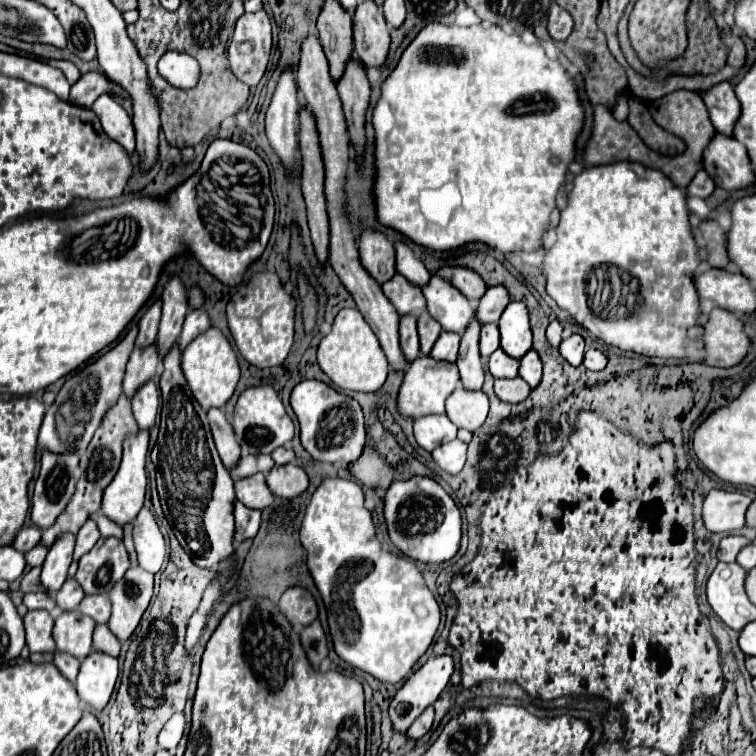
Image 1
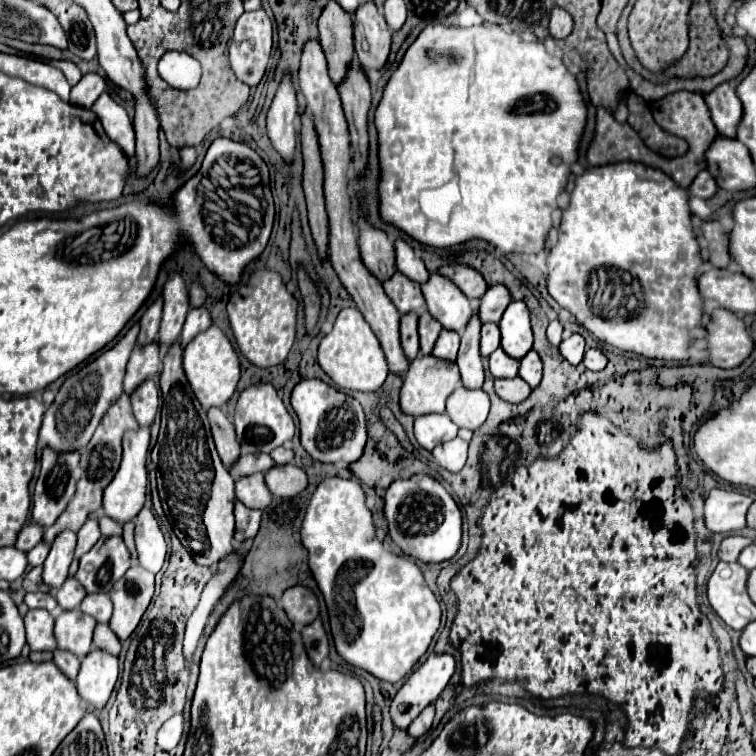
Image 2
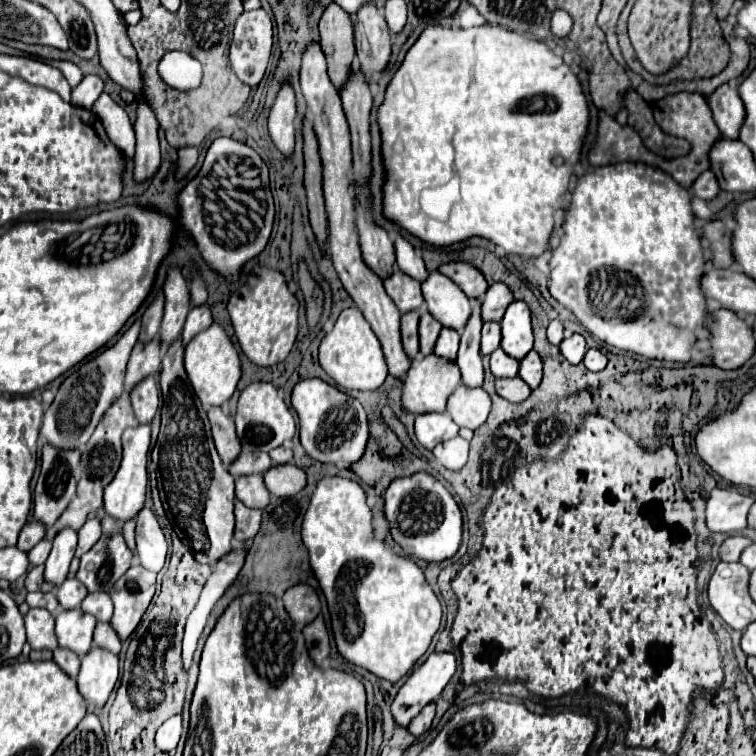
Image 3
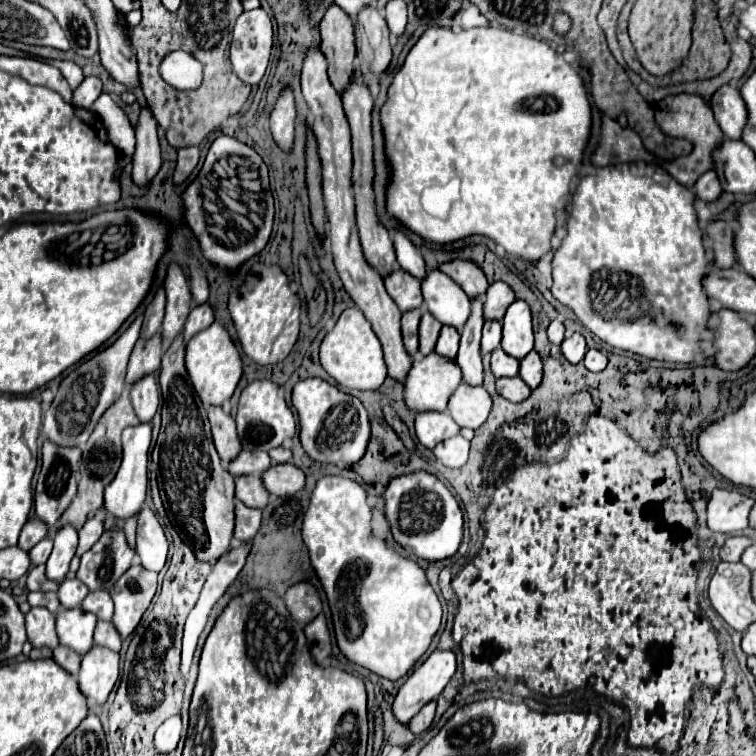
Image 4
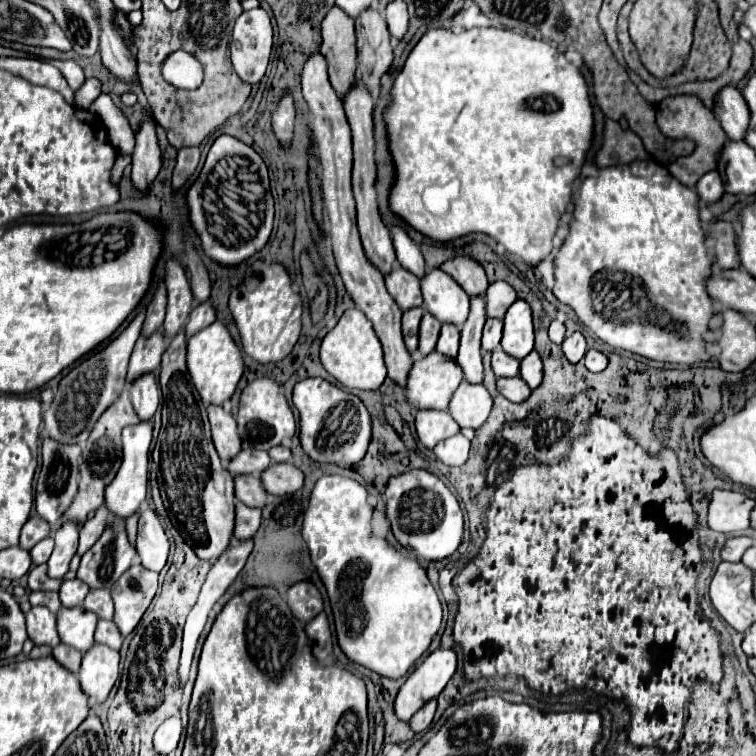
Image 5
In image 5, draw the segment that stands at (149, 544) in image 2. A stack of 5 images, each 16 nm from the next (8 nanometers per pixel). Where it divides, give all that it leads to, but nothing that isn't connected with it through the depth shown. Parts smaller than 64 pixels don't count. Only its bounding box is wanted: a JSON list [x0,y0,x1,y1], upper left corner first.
[136,510,170,572]

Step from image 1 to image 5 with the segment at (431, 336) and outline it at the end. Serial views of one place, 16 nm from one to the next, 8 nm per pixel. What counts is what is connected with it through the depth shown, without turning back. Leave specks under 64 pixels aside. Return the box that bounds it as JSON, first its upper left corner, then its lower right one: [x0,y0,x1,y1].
[418,314,440,356]

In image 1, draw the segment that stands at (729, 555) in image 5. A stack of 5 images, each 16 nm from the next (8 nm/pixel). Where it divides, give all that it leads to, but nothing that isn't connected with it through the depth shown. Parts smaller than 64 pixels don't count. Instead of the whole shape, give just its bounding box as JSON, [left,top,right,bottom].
[718,536,752,562]

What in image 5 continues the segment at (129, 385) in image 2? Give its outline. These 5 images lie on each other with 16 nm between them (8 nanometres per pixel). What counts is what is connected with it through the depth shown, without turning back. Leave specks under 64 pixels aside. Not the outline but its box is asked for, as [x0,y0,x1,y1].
[128,328,166,382]

